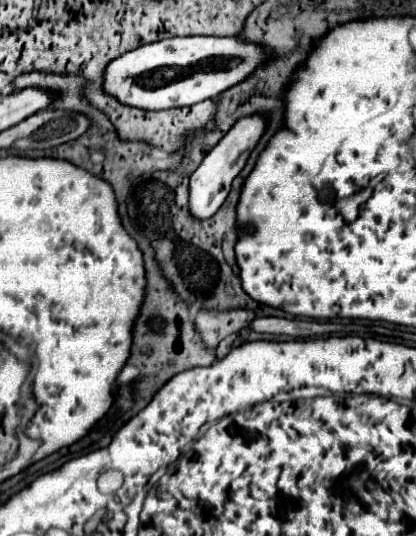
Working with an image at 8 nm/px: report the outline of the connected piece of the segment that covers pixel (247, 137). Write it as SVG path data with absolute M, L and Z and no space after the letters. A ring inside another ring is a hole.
M248 116L244 120L238 120L232 126L232 130L204 156L202 164L190 176L190 188L188 188L188 192L190 192L188 208L190 208L190 214L194 220L204 222L204 220L210 220L218 212L218 208L222 206L222 202L226 200L226 196L230 192L232 180L244 168L250 152L258 144L258 140L264 132L264 126L266 126L266 122L262 116Z

